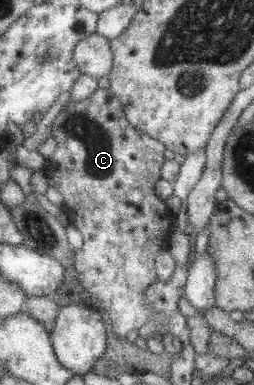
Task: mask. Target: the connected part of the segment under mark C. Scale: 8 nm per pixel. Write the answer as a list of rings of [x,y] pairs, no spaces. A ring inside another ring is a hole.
[[[98,87],[98,90],[94,91],[90,97],[68,103],[53,120],[50,135],[55,138],[57,145],[54,153],[45,159],[44,171],[46,177],[48,177],[48,185],[53,186],[64,197],[64,211],[66,215],[68,215],[69,223],[73,224],[76,229],[82,233],[82,237],[84,238],[82,248],[74,253],[78,280],[86,289],[87,294],[90,294],[90,296],[92,296],[91,298],[96,303],[99,303],[103,312],[106,312],[109,322],[114,326],[114,332],[116,332],[118,336],[126,337],[128,332],[139,329],[152,319],[151,309],[145,304],[146,296],[144,296],[144,291],[148,289],[150,284],[159,279],[155,269],[155,256],[158,255],[159,251],[168,247],[171,232],[176,225],[176,215],[169,209],[162,198],[156,196],[155,190],[156,183],[161,179],[161,169],[166,162],[164,150],[167,148],[162,142],[150,137],[148,134],[138,131],[138,129],[132,125],[131,121],[128,121],[126,118],[121,100],[112,93],[110,89],[100,87]]]

